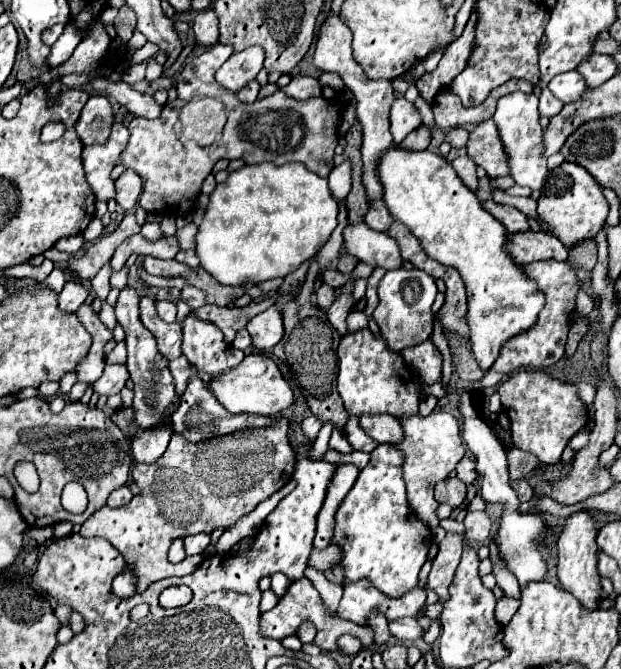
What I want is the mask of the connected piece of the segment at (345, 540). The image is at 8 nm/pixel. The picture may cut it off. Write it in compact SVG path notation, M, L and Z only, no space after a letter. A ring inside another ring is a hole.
M378 444L370 452L370 462L336 512L332 544L344 548L346 582L368 578L390 598L400 598L418 588L418 574L426 562L432 542L430 528L412 516L402 476L404 454L394 444Z

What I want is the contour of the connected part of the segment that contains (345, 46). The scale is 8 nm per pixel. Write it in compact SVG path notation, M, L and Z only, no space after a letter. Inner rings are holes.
M328 14L320 26L320 34L316 38L316 50L314 50L314 66L324 70L324 72L336 72L344 80L346 88L354 94L356 98L356 108L358 108L358 122L362 128L362 184L366 188L368 202L370 200L382 200L382 182L378 178L378 162L380 156L394 144L392 134L390 134L390 108L394 100L394 90L388 80L370 80L358 66L358 62L352 58L352 32L340 20L338 16Z

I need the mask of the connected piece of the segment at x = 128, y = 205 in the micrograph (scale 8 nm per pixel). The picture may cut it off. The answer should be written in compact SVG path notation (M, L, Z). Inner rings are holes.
M126 170L116 180L116 202L124 210L132 210L136 206L140 192L142 192L142 180L134 170Z

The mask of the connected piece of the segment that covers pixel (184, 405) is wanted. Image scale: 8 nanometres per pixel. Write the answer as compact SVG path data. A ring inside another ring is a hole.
M192 366L192 380L188 382L188 388L184 390L182 398L180 398L180 406L178 410L172 414L172 424L176 432L182 432L190 442L200 442L200 440L208 440L214 436L224 436L236 430L244 430L244 428L258 428L258 426L272 426L276 424L276 420L280 420L282 416L256 416L256 414L232 414L228 412L218 400L216 396L212 396L212 392L208 392L206 382L200 378L196 366Z

